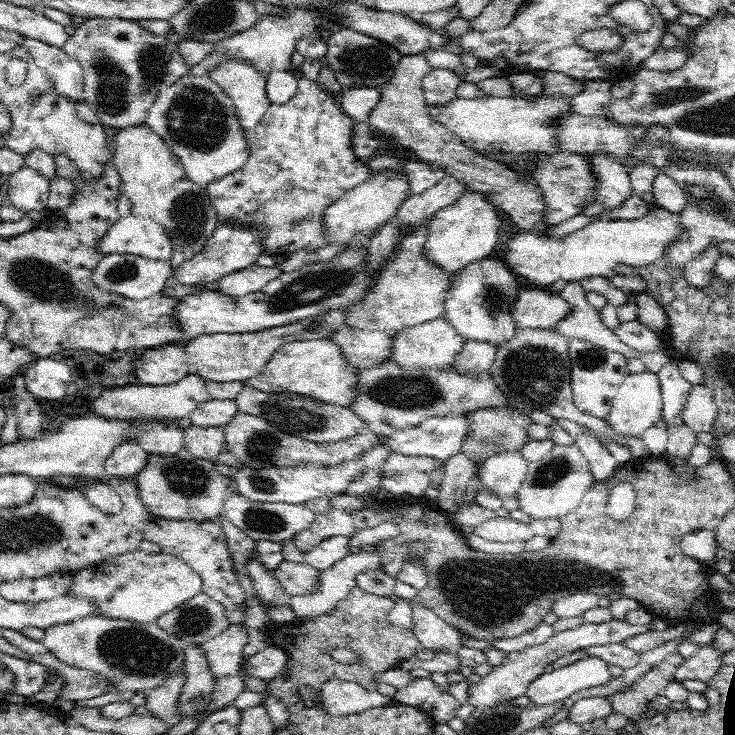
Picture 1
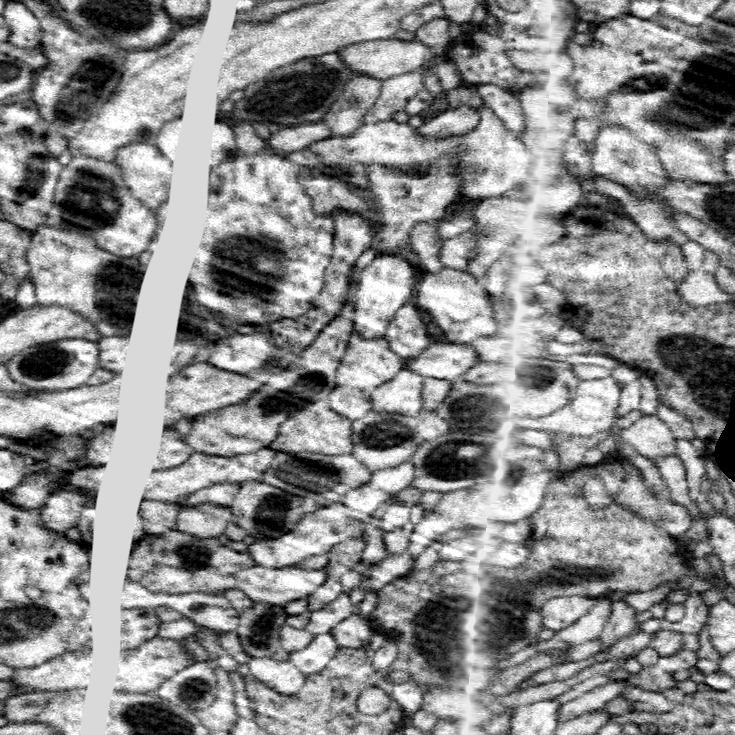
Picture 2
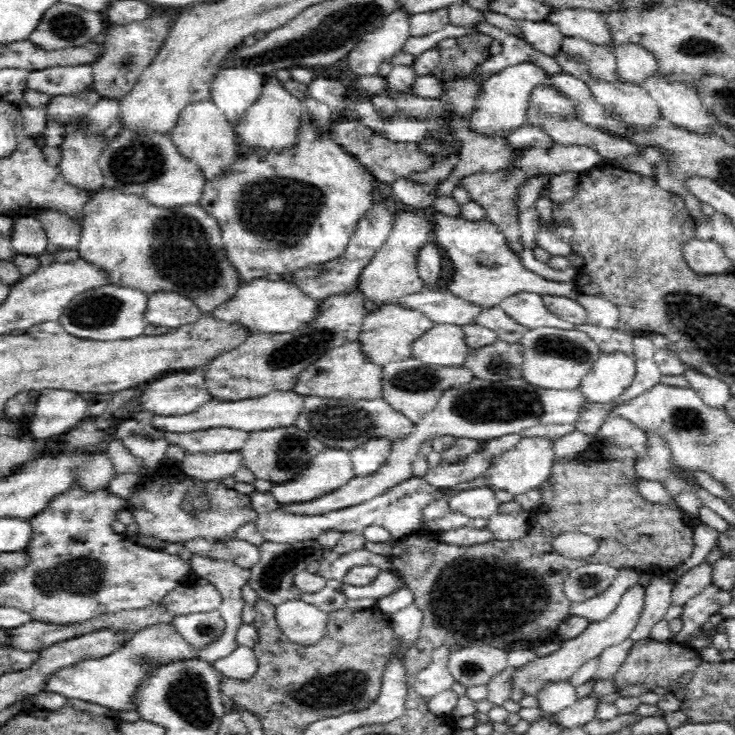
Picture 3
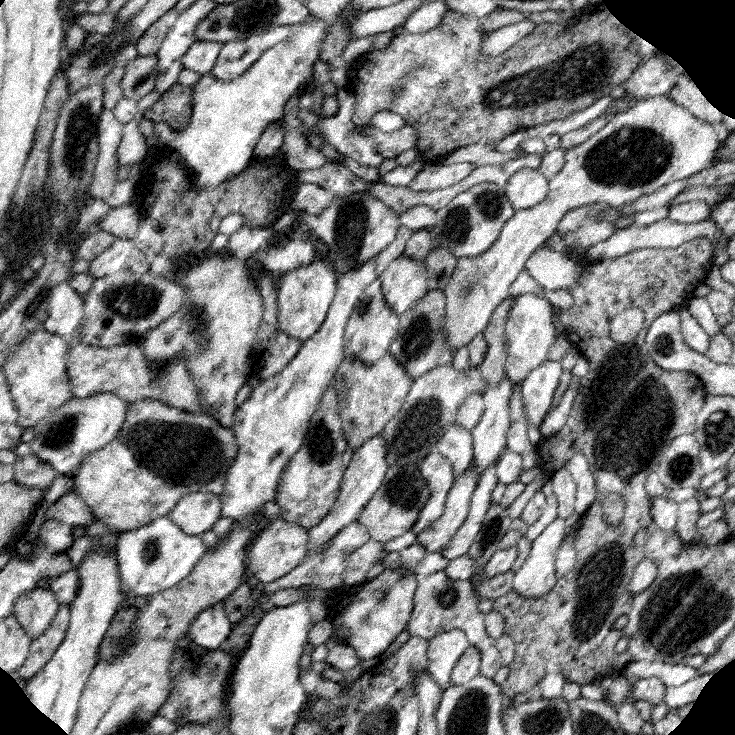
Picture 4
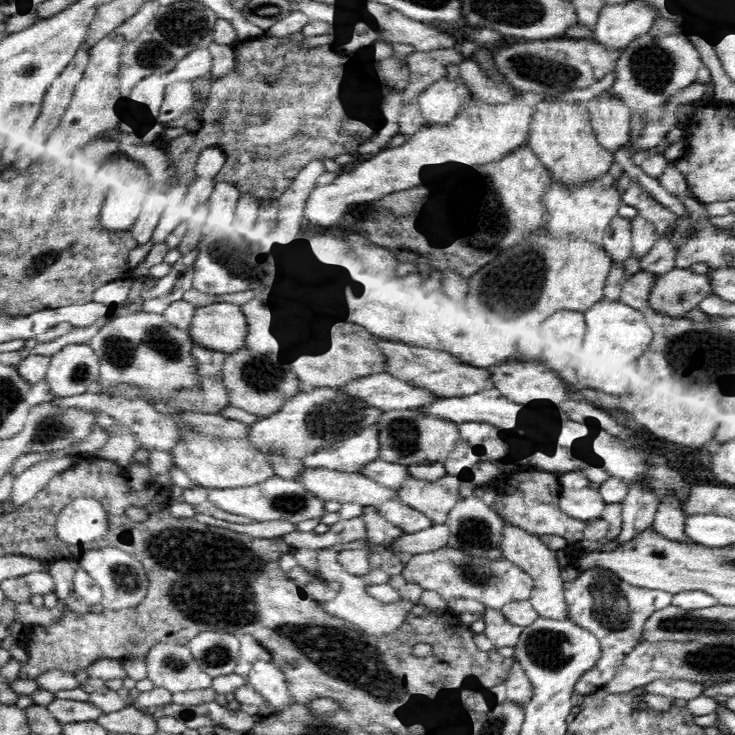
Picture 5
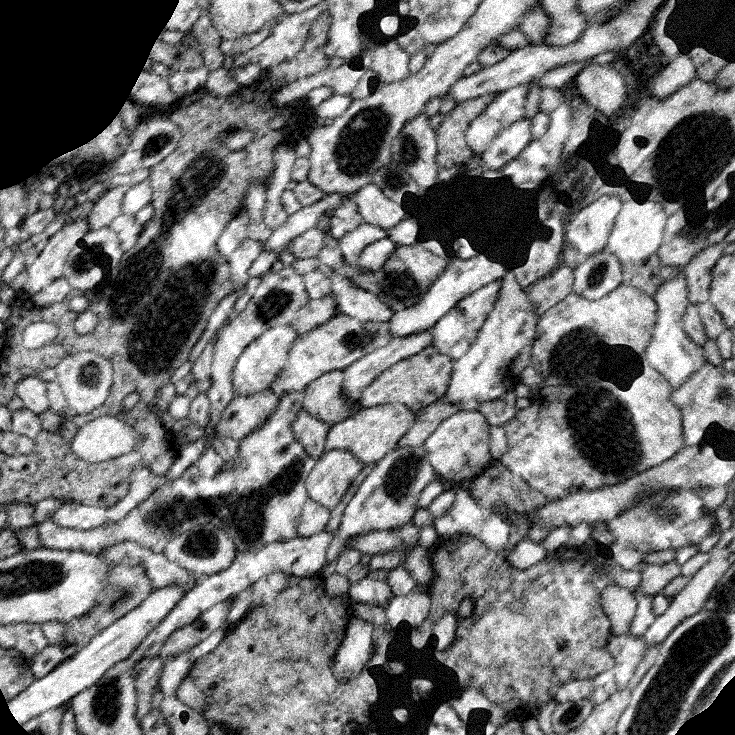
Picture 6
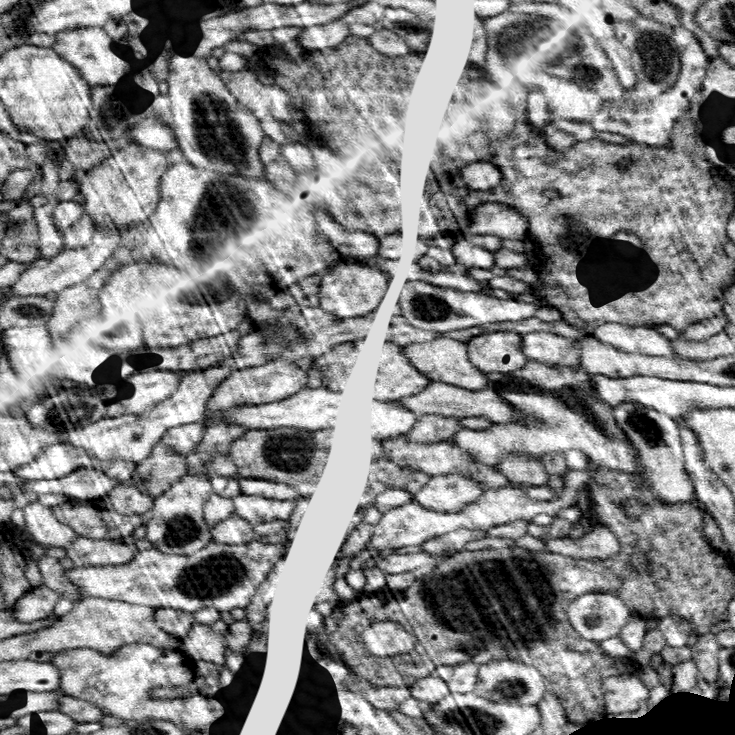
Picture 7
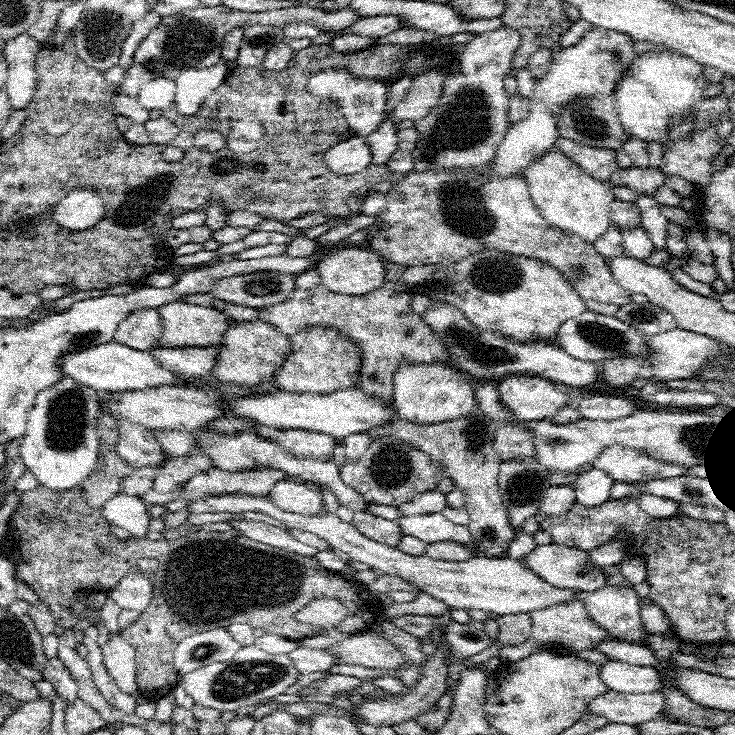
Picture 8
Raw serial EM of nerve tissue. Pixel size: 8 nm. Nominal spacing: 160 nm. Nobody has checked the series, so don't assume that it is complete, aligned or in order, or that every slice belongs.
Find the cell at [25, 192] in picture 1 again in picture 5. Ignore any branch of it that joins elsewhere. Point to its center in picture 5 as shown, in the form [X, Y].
[732, 285]

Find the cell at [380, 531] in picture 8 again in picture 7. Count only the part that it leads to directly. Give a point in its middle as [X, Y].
[358, 540]

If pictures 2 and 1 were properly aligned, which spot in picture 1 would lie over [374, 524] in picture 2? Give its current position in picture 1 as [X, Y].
[383, 480]

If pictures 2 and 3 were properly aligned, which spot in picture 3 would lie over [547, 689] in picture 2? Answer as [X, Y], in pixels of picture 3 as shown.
[575, 655]

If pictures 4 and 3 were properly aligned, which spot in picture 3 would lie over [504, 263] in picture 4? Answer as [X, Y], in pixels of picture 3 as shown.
[538, 416]

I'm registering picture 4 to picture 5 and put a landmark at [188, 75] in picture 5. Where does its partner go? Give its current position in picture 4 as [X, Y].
[246, 65]

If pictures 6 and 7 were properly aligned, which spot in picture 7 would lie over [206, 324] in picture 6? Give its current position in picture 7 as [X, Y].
[483, 549]

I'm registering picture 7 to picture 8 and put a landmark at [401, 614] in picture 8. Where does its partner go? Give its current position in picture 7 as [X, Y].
[314, 628]

